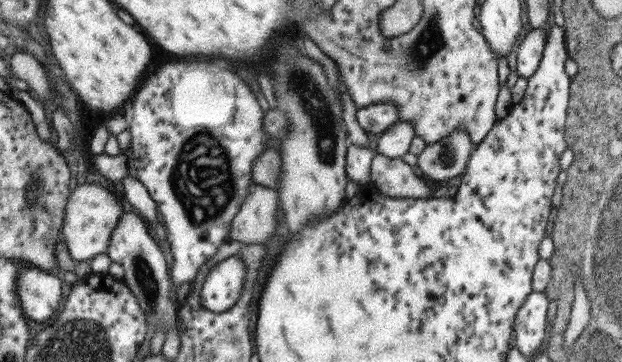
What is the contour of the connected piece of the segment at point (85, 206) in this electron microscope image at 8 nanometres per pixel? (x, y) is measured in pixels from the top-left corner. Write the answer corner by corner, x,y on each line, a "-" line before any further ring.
79,185
67,196
62,215
61,232
68,256
75,262
104,254
107,242
122,212
129,209
119,190
106,190
100,185

